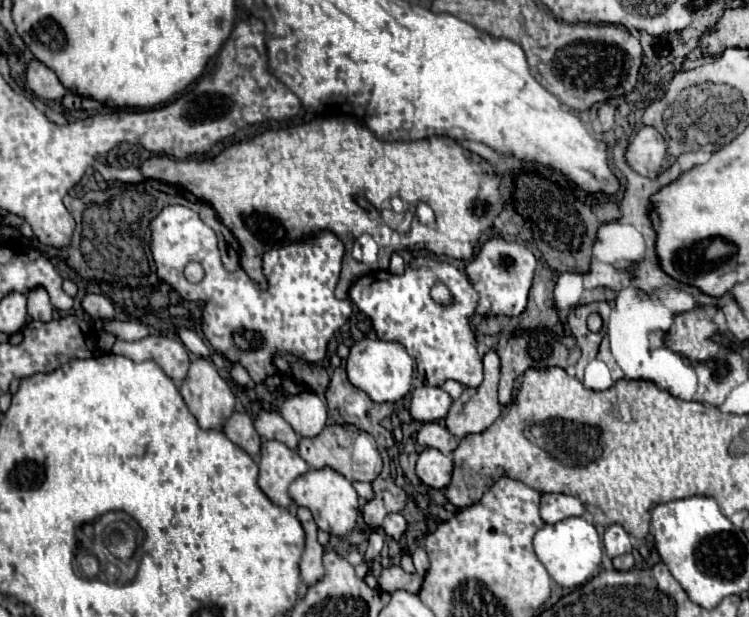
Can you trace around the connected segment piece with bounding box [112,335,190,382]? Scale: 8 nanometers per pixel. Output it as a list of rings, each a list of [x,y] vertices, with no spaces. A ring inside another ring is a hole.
[[[149,335],[136,342],[116,340],[112,352],[122,354],[134,362],[154,360],[174,382],[182,382],[190,368],[190,354],[186,346],[179,339],[163,335]]]

